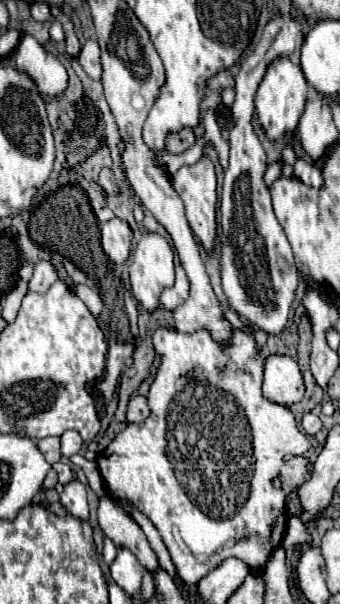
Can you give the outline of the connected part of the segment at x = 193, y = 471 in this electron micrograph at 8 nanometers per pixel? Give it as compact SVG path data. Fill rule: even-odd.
M159 327L153 333L153 345L161 363L147 395L151 415L141 425L127 425L107 445L103 455L97 455L95 461L99 473L117 499L131 501L151 519L177 573L187 585L195 583L193 575L197 577L203 573L203 563L205 567L213 565L213 555L237 557L251 571L261 573L273 549L283 541L287 529L287 495L297 491L299 485L305 483L307 475L307 459L287 461L285 457L303 457L309 449L309 441L299 433L289 407L263 397L263 357L259 355L259 347L251 333L235 329L235 333L231 333L231 345L219 345L207 329L197 329L195 333L173 333L173 329ZM275 477L281 477L281 489L273 487ZM193 511L205 515L205 521L221 521L221 533L217 531L217 535L213 535L213 529L207 533L203 531L203 539L199 539L201 545L189 547L175 529L181 531L185 523L183 519ZM193 561L199 565L199 573L193 569Z

